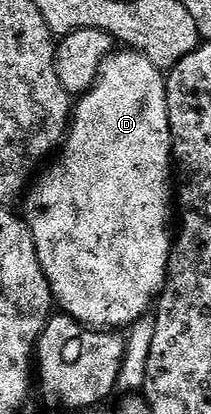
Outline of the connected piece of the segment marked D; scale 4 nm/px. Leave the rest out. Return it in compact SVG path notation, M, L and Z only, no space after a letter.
M136 51L113 52L102 65L101 73L97 76L93 88L76 102L71 113L71 124L66 132L64 142L56 154L56 157L58 156L57 162L49 170L46 168L40 174L40 177L42 176L41 182L39 182L39 177L39 180L28 190L27 196L24 198L23 206L25 205L26 213L24 216L26 218L33 217L31 232L35 251L49 280L53 300L59 309L61 305L60 312L64 316L72 317L83 327L102 331L128 330L154 308L161 290L165 288L165 282L169 276L169 255L173 252L175 240L174 234L172 232L169 234L169 216L172 213L174 216L175 213L175 166L173 164L173 136L171 135L169 108L167 107L166 80L166 74L157 69L155 63L151 63L151 59L147 59L141 53Z

